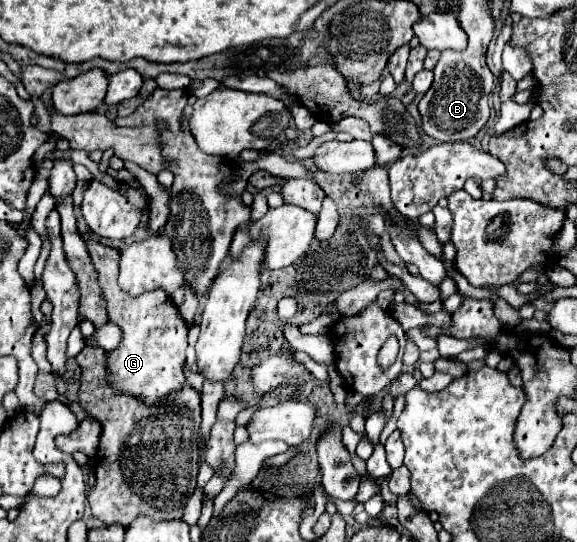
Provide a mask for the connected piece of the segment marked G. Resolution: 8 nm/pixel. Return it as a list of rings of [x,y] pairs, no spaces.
[[[86,240],[86,250],[90,252],[92,264],[98,272],[98,284],[108,310],[108,322],[122,328],[120,344],[106,352],[106,376],[110,376],[110,386],[118,388],[118,392],[138,396],[138,400],[146,404],[156,404],[170,396],[170,392],[182,388],[186,382],[182,368],[186,362],[188,326],[166,292],[154,290],[132,298],[118,288],[116,274],[120,250],[104,246],[96,240]]]

